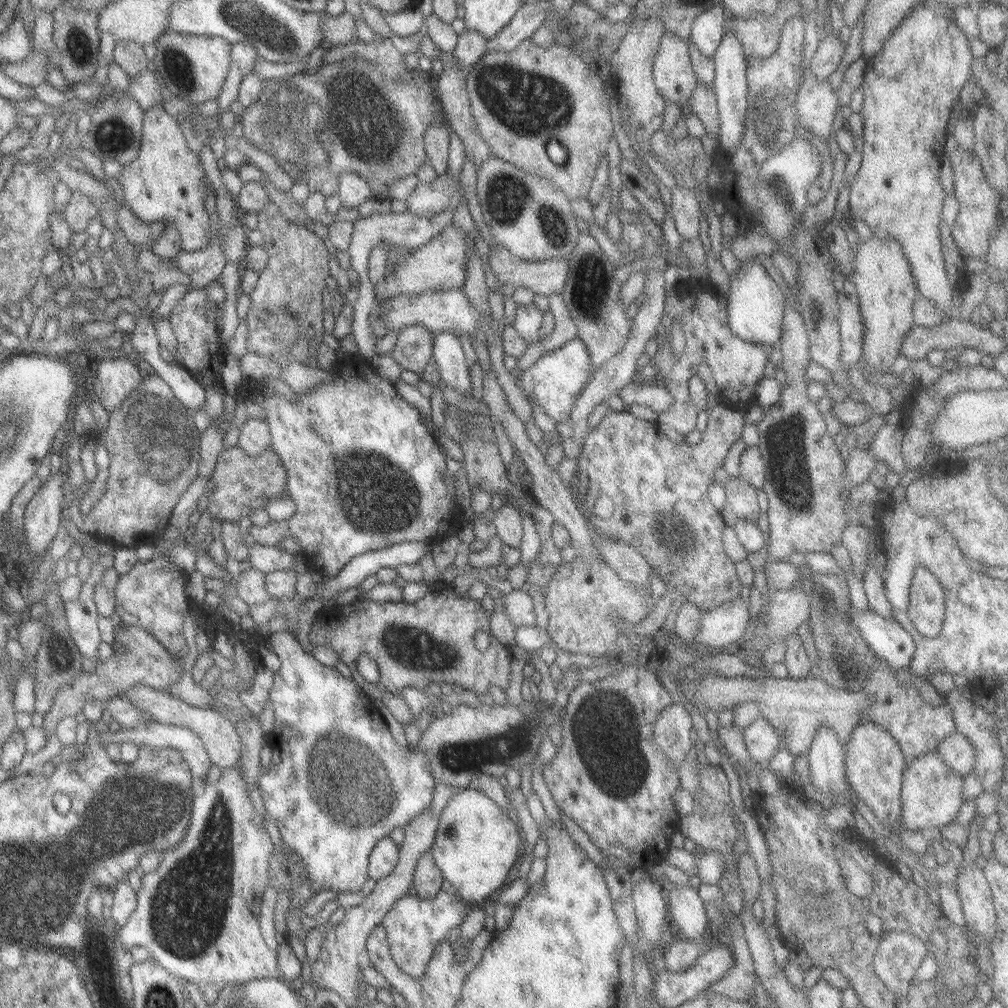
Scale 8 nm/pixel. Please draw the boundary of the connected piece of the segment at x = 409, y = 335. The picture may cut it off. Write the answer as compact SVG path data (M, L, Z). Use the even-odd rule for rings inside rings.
M419 325L402 326L390 355L402 368L417 375L431 361L432 333Z

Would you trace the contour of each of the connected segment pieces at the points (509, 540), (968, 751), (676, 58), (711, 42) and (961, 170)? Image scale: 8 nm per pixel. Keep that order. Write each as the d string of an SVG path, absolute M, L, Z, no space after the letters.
M506 500L503 506L492 512L491 520L499 541L511 550L517 549L521 542L522 527L516 507Z
M957 731L944 736L935 747L934 752L942 763L955 774L967 775L975 762L975 753L971 743Z
M665 32L653 58L652 81L664 102L685 105L695 88L685 40Z
M722 3L700 12L693 21L688 40L699 54L710 58L724 35L727 14Z
M957 147L947 154L953 169L954 199L957 201L958 212L952 224L950 235L959 254L967 258L983 259L988 249L988 236L999 222L997 205L999 196L987 184L978 158L972 151Z

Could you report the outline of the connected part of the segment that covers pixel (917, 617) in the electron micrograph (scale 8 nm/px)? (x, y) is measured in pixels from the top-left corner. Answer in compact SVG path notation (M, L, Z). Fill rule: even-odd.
M915 567L907 605L907 616L914 629L920 635L933 640L943 624L943 606L943 589L938 579L926 568Z

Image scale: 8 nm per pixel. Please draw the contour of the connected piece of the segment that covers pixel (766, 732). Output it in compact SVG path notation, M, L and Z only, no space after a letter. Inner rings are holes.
M759 714L747 728L741 730L741 734L750 759L761 766L766 766L773 753L779 748L778 734Z

